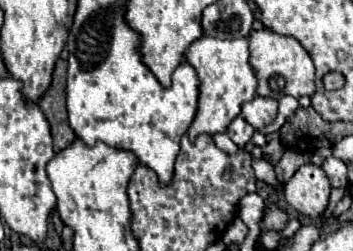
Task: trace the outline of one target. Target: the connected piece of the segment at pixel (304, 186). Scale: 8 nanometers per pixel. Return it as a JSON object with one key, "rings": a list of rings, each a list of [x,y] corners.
{"rings":[[[304,164],[284,184],[284,198],[298,212],[310,218],[318,218],[328,206],[330,190],[332,186],[322,168],[314,164]]]}

